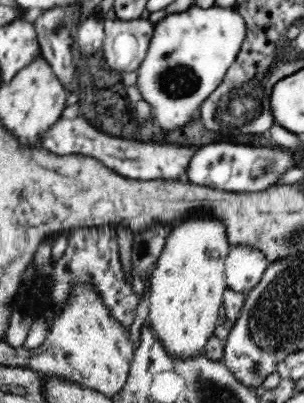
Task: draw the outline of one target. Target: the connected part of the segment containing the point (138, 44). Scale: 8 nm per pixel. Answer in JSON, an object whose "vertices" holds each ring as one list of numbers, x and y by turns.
{"vertices":[[149,18,131,21,104,20,103,54,117,71,136,71,145,59,154,32]]}

